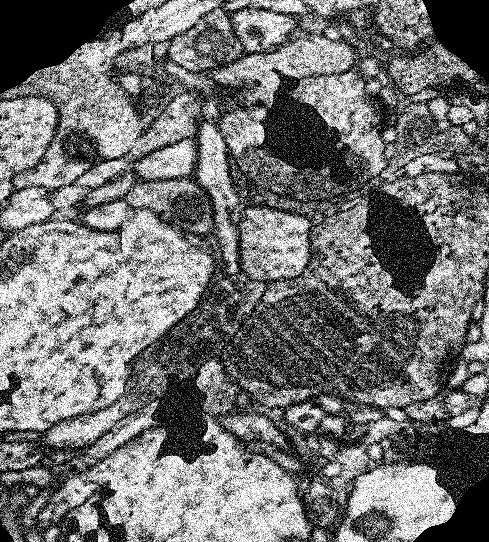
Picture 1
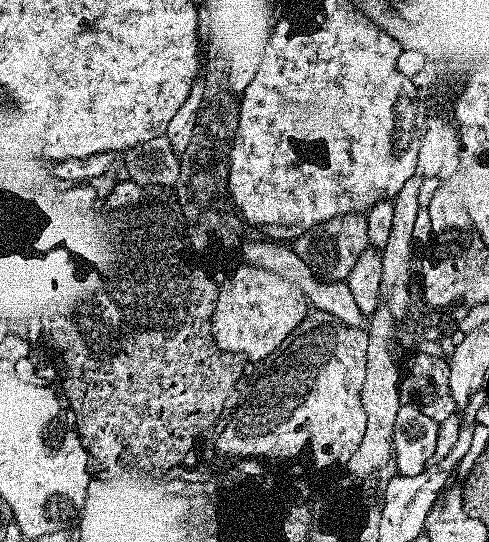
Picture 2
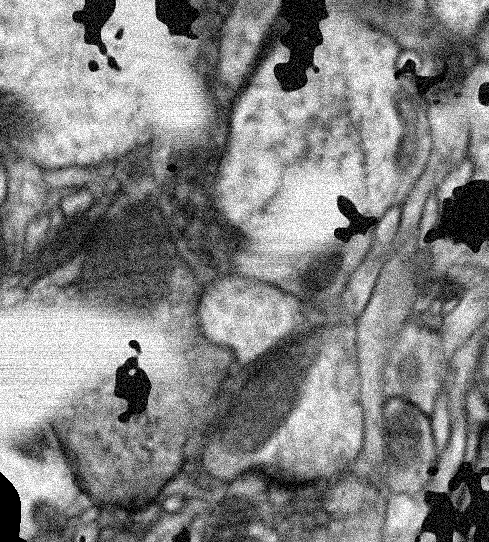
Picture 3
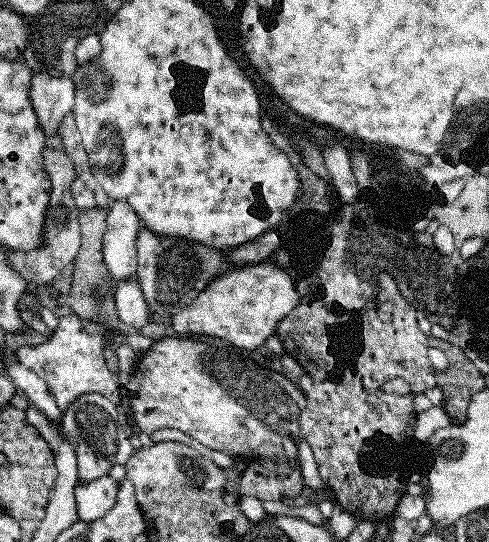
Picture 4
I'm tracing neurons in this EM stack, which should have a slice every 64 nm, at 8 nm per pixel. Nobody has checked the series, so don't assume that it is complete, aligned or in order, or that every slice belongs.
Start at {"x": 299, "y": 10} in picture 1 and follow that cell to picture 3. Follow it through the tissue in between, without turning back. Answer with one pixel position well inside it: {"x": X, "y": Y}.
{"x": 441, "y": 418}

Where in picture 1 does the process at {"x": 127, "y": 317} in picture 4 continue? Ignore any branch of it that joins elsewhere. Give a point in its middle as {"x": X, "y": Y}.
{"x": 177, "y": 160}

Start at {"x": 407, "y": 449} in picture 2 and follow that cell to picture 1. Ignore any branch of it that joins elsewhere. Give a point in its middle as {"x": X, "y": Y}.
{"x": 261, "y": 29}

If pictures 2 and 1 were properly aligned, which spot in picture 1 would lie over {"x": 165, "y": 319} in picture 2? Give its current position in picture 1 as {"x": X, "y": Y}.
{"x": 323, "y": 307}

